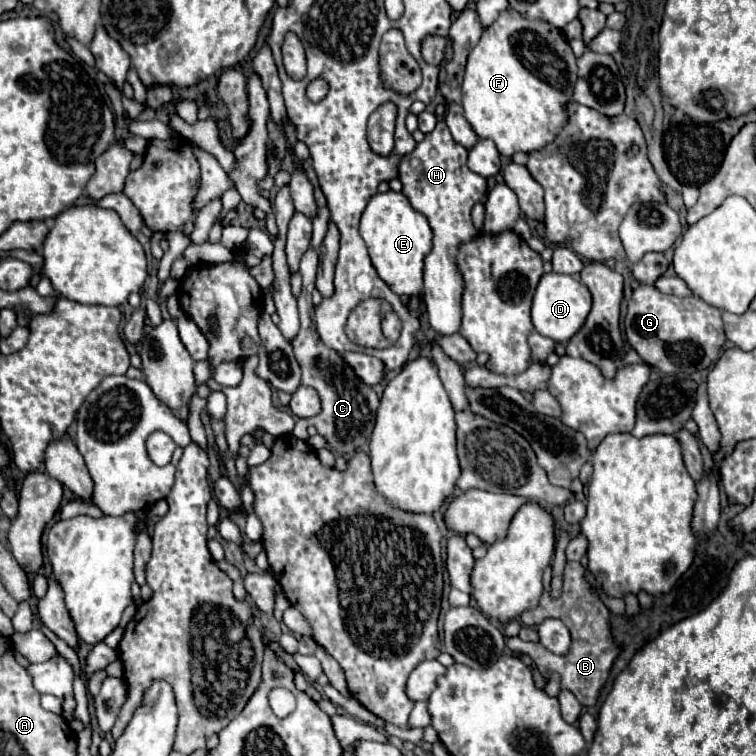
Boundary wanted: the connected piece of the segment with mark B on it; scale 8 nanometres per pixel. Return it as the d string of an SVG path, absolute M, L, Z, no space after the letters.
M568 562L566 570L564 570L564 588L560 598L550 598L550 578L552 578L552 566L548 566L544 570L544 592L540 596L540 602L534 610L522 614L522 616L538 616L538 618L560 618L570 634L572 634L572 646L570 652L566 656L556 656L550 650L546 650L544 646L540 646L538 642L524 642L524 640L516 640L514 638L506 638L506 644L512 652L520 652L520 654L528 654L538 670L548 678L548 670L556 670L562 676L562 688L570 690L572 694L576 694L576 698L584 704L584 706L594 706L600 694L600 688L606 684L608 674L610 674L610 666L614 662L614 658L620 654L620 648L614 644L612 636L610 636L610 624L608 624L608 608L602 604L602 600L598 598L596 590L586 582L584 578L584 568L580 566L580 562Z

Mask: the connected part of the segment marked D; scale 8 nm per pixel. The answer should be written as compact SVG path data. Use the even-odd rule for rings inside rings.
M548 272L548 274L542 274L538 288L534 292L532 324L538 334L544 334L546 338L552 338L554 342L566 344L580 330L590 308L592 308L592 296L582 282L578 282L574 276Z

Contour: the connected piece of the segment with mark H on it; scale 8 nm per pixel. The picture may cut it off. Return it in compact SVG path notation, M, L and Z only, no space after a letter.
M440 120L436 128L430 134L426 134L426 138L398 164L402 194L420 214L428 218L428 224L434 232L434 246L430 254L424 258L424 304L430 326L440 336L450 336L460 330L464 280L460 278L456 266L456 250L460 248L460 244L470 242L480 234L480 230L474 228L470 220L470 212L488 190L486 178L474 174L466 166L466 158L466 148L454 142L446 122Z

